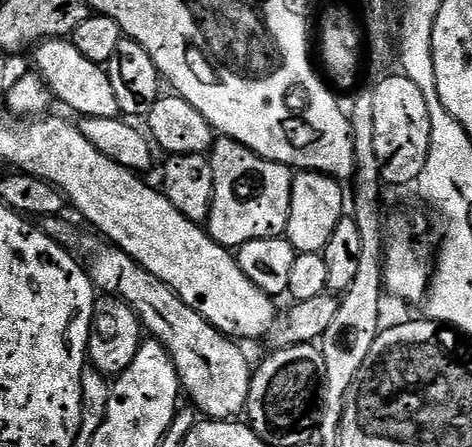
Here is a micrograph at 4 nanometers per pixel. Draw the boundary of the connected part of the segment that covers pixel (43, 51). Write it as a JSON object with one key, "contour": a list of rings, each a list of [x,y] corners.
{"contour":[[[50,40],[32,51],[36,74],[49,85],[58,103],[70,106],[78,116],[86,118],[117,118],[121,114],[119,100],[115,100],[115,88],[111,88],[109,71],[102,63],[87,60],[71,40]]]}

